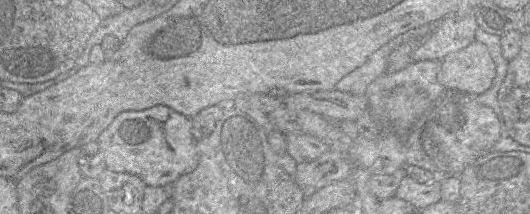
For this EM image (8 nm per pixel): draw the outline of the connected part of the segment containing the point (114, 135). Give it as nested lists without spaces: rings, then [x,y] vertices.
[[[166,105],[140,111],[126,111],[113,119],[97,138],[106,169],[130,173],[141,178],[147,186],[165,186],[196,169],[199,163],[198,141],[192,134],[192,120]]]

